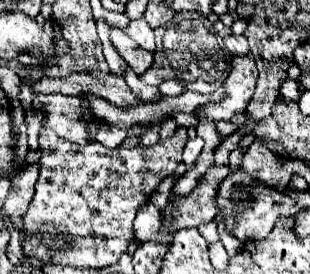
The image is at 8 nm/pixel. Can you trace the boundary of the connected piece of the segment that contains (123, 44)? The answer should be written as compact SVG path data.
M113 28L113 30L111 30L111 40L113 40L113 44L117 46L119 54L123 56L123 60L133 68L133 72L135 72L137 76L141 76L143 72L147 72L147 70L151 68L151 64L153 64L153 54L147 52L147 50L143 50L139 44L135 44L123 30Z

